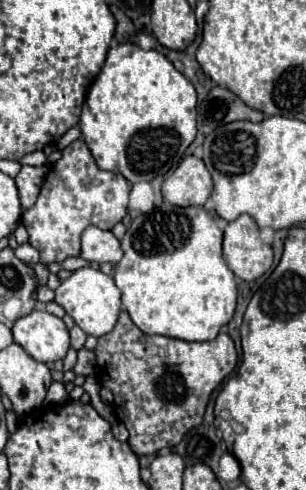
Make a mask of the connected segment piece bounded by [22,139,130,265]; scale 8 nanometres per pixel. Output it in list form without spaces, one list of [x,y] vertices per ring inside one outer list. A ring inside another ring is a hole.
[[[74,141],[62,151],[62,157],[46,175],[42,191],[34,207],[22,213],[22,225],[30,239],[28,243],[40,251],[44,265],[60,263],[66,257],[80,255],[80,235],[88,225],[112,229],[126,215],[130,185],[120,173],[102,171],[96,167],[86,143]]]

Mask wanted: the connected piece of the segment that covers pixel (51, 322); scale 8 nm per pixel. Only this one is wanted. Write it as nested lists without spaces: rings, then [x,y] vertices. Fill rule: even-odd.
[[[34,309],[30,315],[20,317],[14,327],[14,341],[24,347],[24,351],[42,363],[54,363],[66,357],[70,349],[70,337],[64,321],[48,311]]]

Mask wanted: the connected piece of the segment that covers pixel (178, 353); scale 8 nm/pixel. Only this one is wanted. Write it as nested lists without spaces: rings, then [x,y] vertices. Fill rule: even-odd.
[[[126,311],[120,313],[116,327],[108,335],[102,335],[98,339],[98,347],[94,353],[96,377],[104,387],[108,387],[114,393],[114,411],[126,425],[130,433],[128,445],[136,455],[154,455],[160,449],[170,449],[180,443],[186,431],[198,427],[202,423],[212,391],[234,371],[238,363],[238,353],[228,333],[220,333],[216,339],[204,343],[188,343],[162,335],[144,335],[132,323]]]

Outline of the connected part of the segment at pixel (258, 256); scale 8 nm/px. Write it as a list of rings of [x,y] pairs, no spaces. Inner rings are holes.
[[[240,215],[224,229],[224,261],[242,281],[254,281],[272,267],[272,247],[260,239],[250,215]]]

